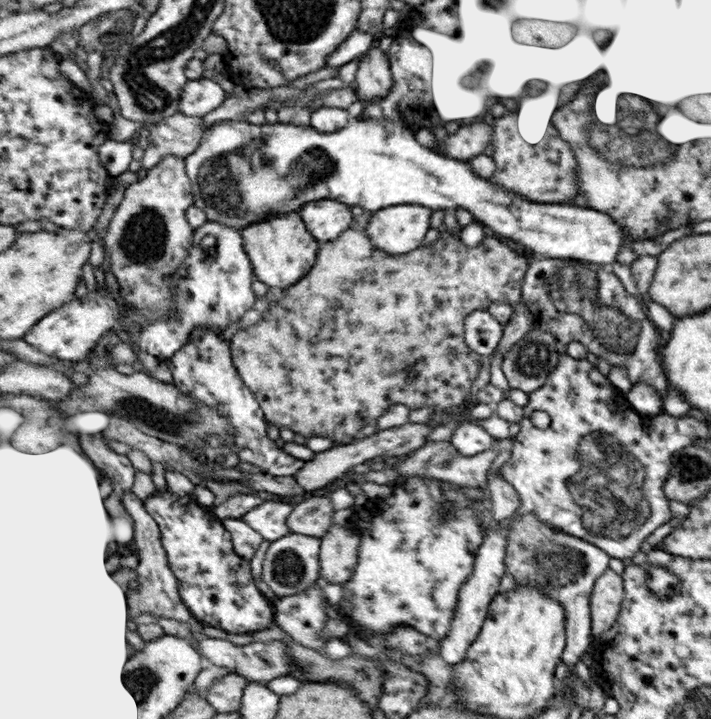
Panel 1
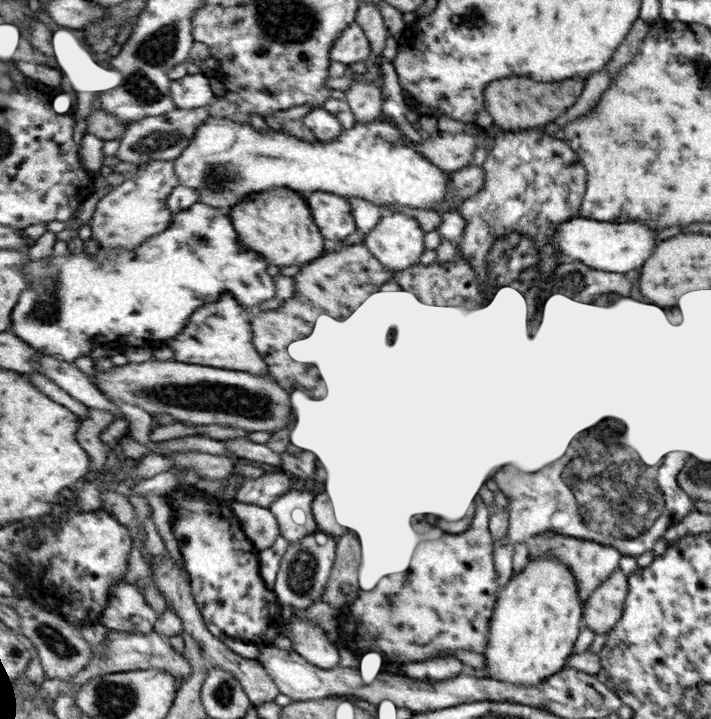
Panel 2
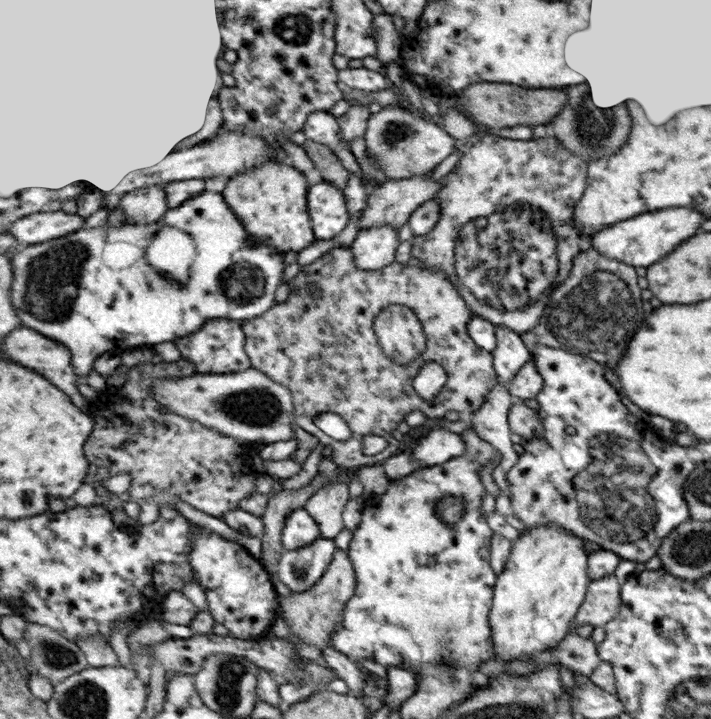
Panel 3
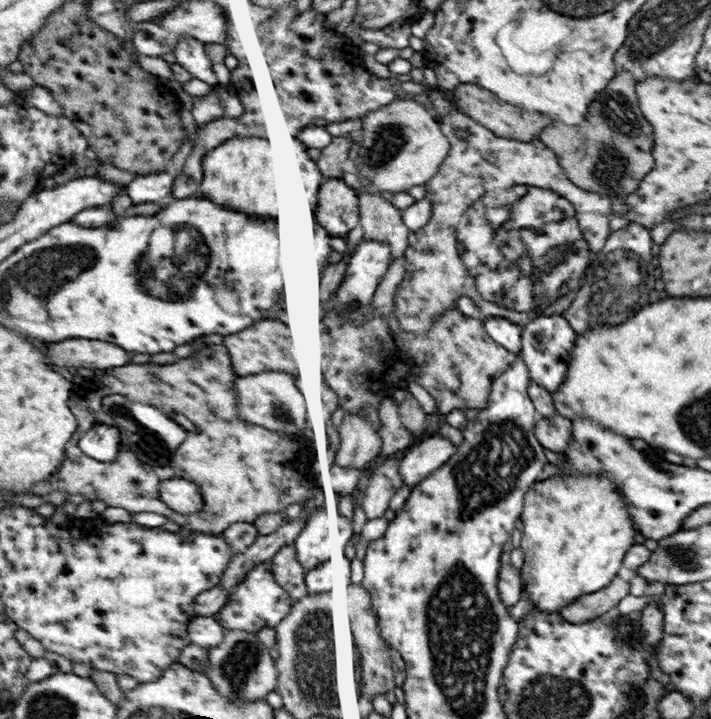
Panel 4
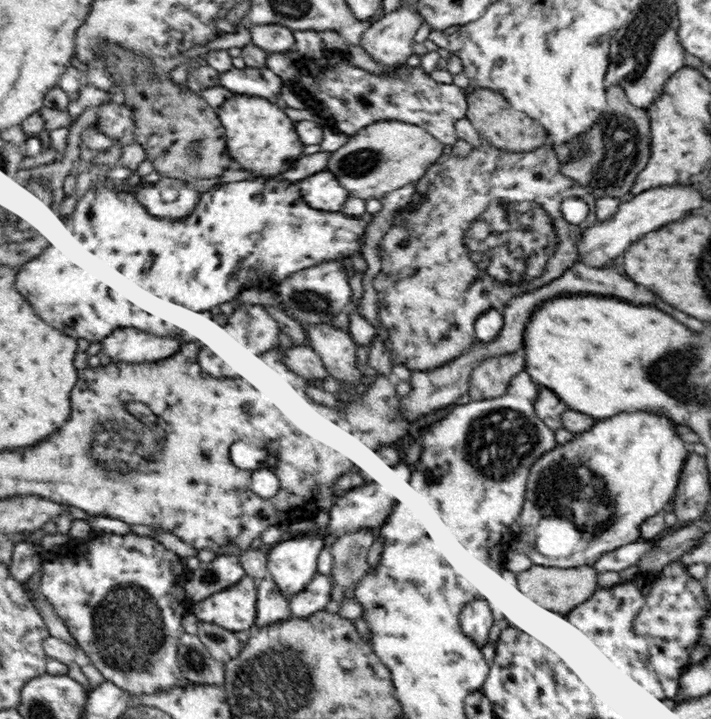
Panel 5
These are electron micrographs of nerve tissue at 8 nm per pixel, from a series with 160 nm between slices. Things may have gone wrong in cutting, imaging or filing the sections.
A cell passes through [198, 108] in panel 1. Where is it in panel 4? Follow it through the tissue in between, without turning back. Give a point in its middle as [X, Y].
[192, 54]

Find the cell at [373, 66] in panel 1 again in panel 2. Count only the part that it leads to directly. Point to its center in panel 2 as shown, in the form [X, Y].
[366, 99]

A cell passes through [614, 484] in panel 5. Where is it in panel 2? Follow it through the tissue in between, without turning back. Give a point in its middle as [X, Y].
[535, 631]

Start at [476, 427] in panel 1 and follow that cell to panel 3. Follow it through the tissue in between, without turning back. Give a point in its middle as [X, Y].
[440, 446]

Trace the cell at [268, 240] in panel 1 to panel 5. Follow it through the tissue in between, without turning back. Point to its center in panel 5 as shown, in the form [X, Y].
[261, 136]

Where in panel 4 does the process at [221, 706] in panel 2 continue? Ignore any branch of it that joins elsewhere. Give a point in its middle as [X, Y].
[245, 672]

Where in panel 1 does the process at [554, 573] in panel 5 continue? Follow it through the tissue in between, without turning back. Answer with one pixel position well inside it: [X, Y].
[608, 594]

